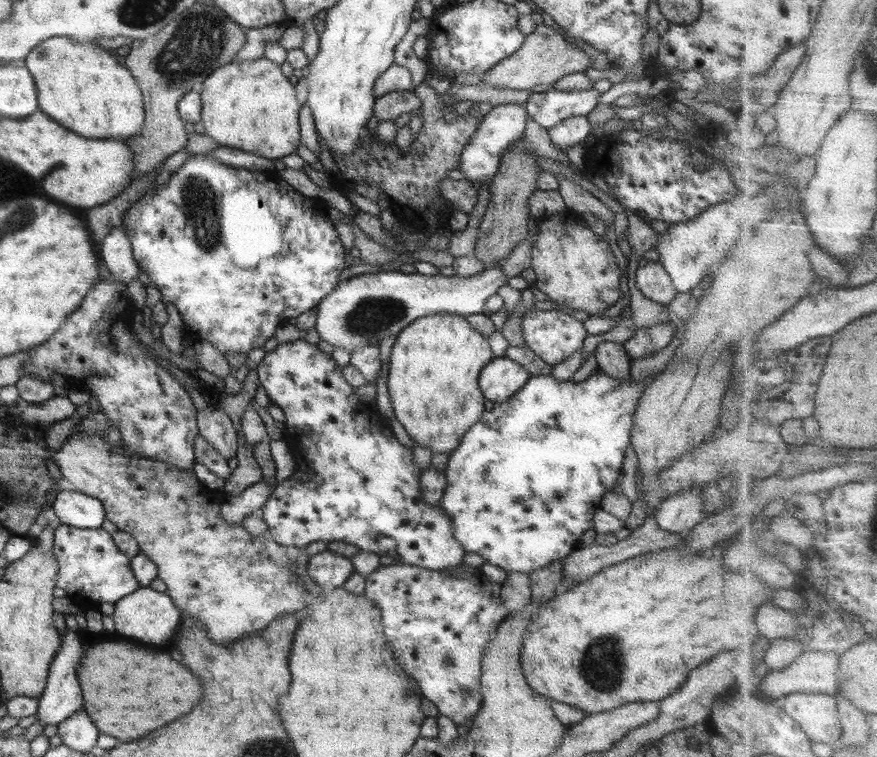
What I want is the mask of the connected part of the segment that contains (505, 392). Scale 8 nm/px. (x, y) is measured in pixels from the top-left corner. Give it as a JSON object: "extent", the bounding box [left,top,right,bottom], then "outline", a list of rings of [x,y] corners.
{"extent":[478,357,532,403],"outline":[[[494,357],[480,372],[478,386],[492,403],[502,403],[518,392],[532,375],[506,357]]]}

